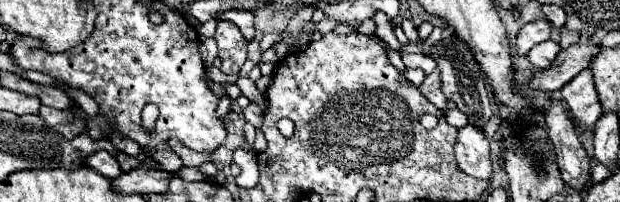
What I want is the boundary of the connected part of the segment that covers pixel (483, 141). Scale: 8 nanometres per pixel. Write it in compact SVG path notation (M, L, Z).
M467 124L457 130L455 158L459 162L459 170L463 170L465 174L483 180L491 178L489 140L485 138L481 128L473 128L471 124Z

